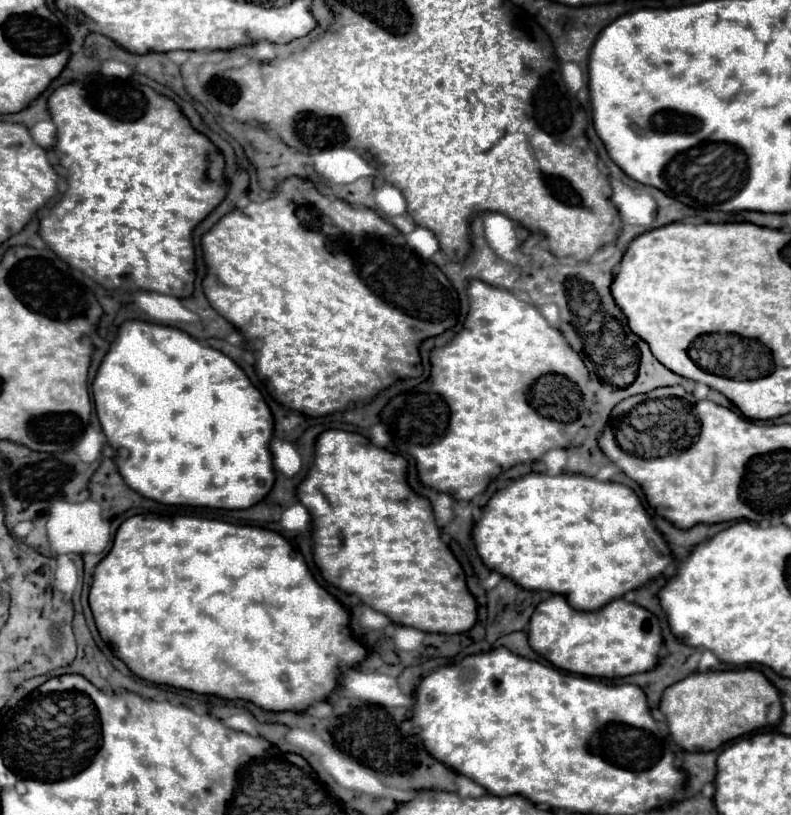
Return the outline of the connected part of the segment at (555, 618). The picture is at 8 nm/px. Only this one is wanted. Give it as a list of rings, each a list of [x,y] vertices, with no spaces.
[[[553,595],[547,601],[541,601],[537,605],[529,623],[529,643],[537,653],[541,653],[547,661],[551,661],[555,667],[563,671],[579,673],[587,677],[617,679],[633,673],[653,671],[659,665],[659,651],[663,647],[663,637],[661,637],[659,619],[651,611],[635,603],[627,603],[625,599],[615,599],[609,605],[605,605],[601,611],[585,613],[573,609],[563,595]]]

